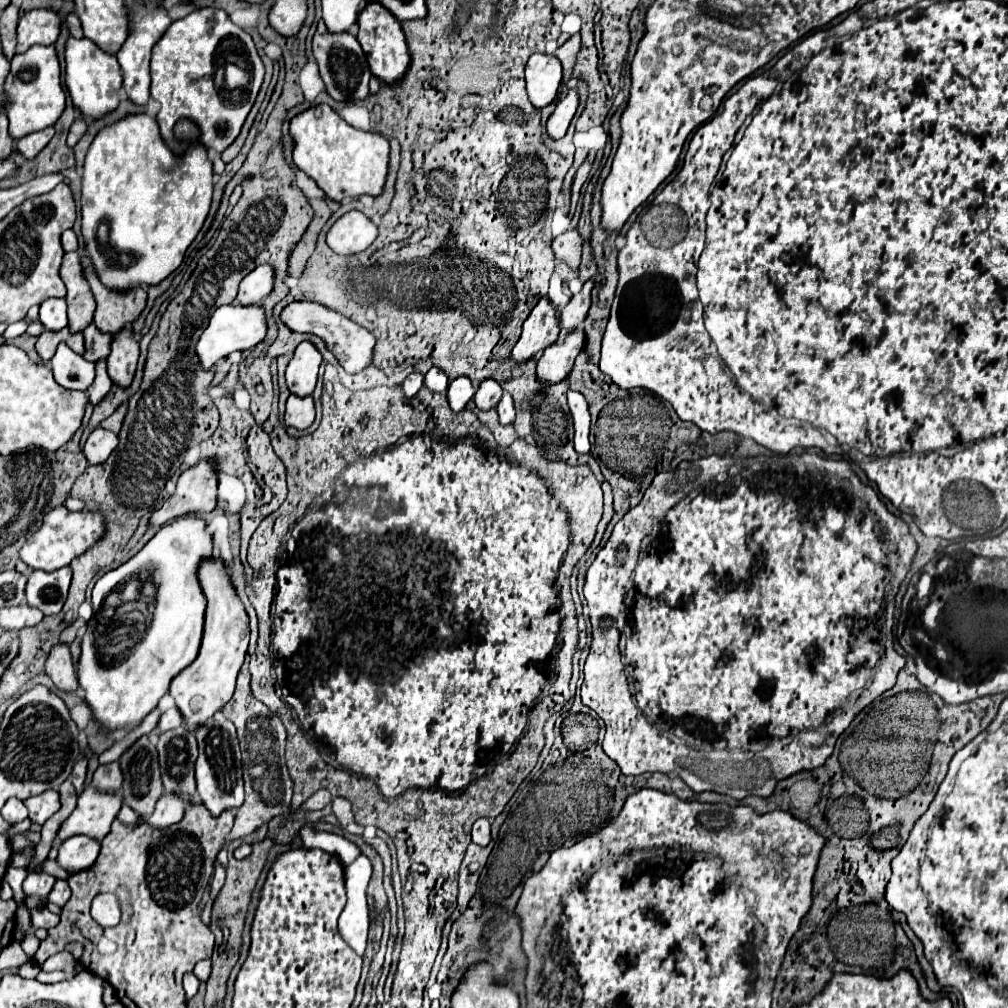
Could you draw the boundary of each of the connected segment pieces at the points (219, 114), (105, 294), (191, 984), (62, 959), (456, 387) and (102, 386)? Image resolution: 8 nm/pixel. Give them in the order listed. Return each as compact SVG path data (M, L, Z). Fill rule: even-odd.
M198 8L198 10L192 10L186 18L176 20L174 26L170 26L164 32L160 42L152 48L150 72L152 72L152 98L160 104L160 112L156 116L160 134L164 142L168 144L168 148L176 156L182 156L188 144L174 136L174 126L182 118L194 122L198 126L198 142L204 144L206 148L214 148L216 152L224 152L238 138L242 124L262 86L264 64L256 52L252 36L246 34L236 24L232 24L224 10ZM230 52L248 54L252 78L246 90L228 92L222 88L222 82L216 80L214 58L216 54L222 54L222 58L228 58ZM220 122L228 126L224 134L218 130Z
M82 250L82 262L84 262L84 272L86 280L94 292L96 298L96 312L94 312L94 326L100 332L106 332L110 336L116 336L122 328L128 324L136 322L142 310L146 308L146 292L144 290L132 290L128 294L112 292L100 284L100 280L94 274L92 262L86 256L86 250Z
M186 974L186 976L184 976L184 994L186 994L186 1002L198 992L198 986L200 986L200 980L198 980L194 974Z
M58 952L58 954L52 954L44 964L42 964L42 970L62 970L66 974L74 974L74 956L70 952Z
M460 376L460 378L450 382L450 386L448 386L448 400L450 400L450 408L454 412L464 410L472 396L474 396L474 388L472 388L472 382L466 376Z
M106 360L96 362L96 380L94 380L94 382L90 384L90 388L86 390L92 406L96 406L98 402L102 402L102 398L104 398L108 394L108 390L112 388L110 382L112 382L112 380L108 378L108 372L106 372Z

